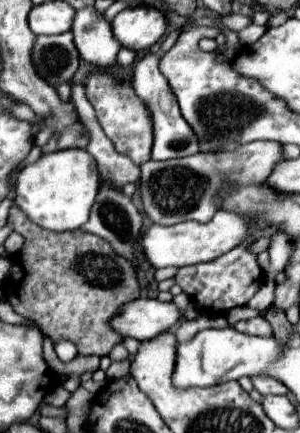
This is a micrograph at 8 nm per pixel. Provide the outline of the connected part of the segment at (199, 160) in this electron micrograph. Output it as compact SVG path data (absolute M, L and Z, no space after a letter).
M258 140L244 144L238 152L222 152L222 156L194 154L186 158L174 158L166 162L148 160L144 162L144 176L140 178L142 202L148 218L154 224L176 224L184 220L208 222L214 212L214 192L226 184L226 178L232 184L256 184L264 182L274 166L284 160L284 146L272 140Z

